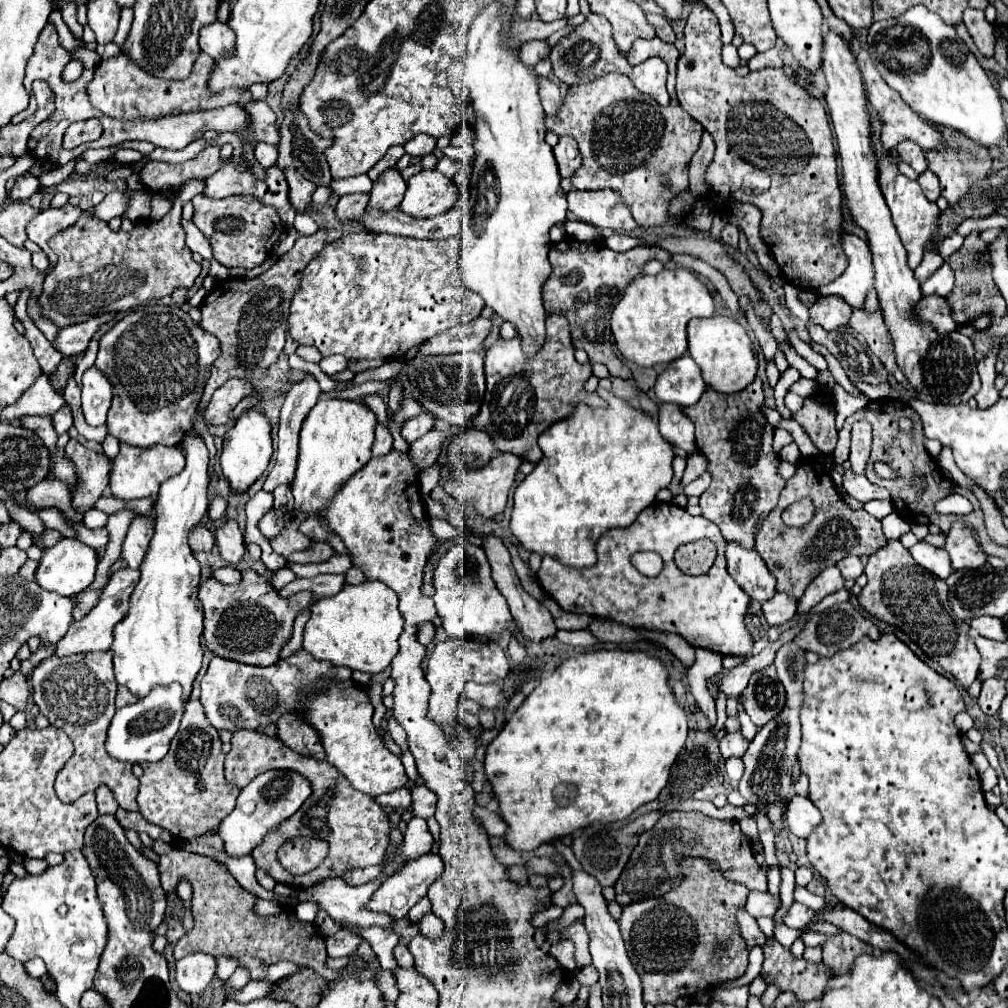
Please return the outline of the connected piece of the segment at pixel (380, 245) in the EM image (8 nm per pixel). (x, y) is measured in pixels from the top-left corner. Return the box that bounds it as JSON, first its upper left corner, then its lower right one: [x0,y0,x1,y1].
[287,233,485,360]

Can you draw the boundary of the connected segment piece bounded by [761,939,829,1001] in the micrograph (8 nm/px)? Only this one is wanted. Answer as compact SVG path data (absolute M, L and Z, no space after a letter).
M767 941L765 963L761 975L767 983L775 983L781 991L793 991L799 1001L811 1001L823 995L829 971L825 965L807 963L803 957L795 959L791 951L783 949L779 941Z

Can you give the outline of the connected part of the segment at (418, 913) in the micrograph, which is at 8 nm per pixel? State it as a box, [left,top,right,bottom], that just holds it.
[408,896,431,923]

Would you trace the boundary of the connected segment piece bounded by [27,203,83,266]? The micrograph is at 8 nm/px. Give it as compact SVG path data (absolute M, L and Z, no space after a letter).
M71 203L59 207L59 209L53 209L49 207L41 210L41 213L33 218L27 226L27 236L35 244L39 245L42 251L47 255L51 265L55 266L58 261L58 257L50 249L47 244L48 240L63 231L65 227L73 225L73 221L77 221L77 217L81 215L83 211L79 207L73 207Z

